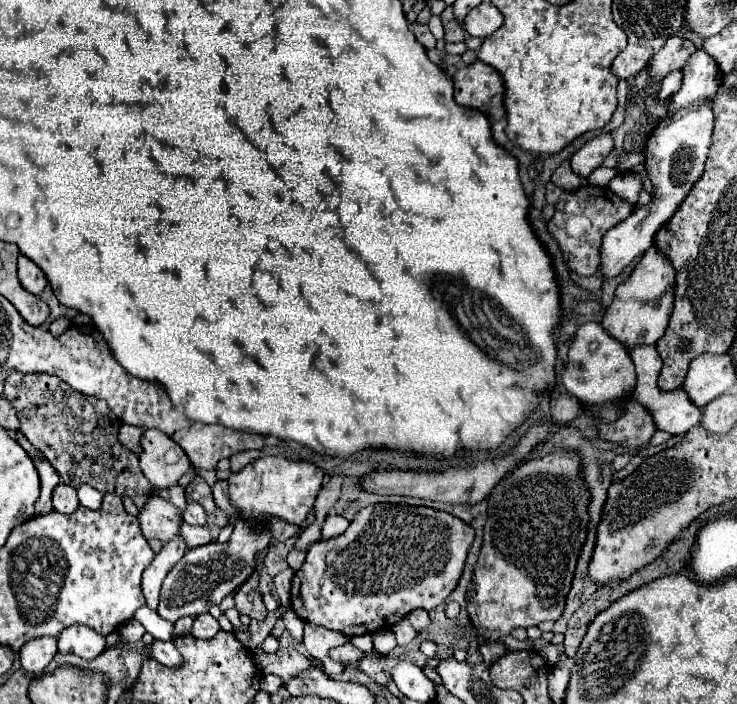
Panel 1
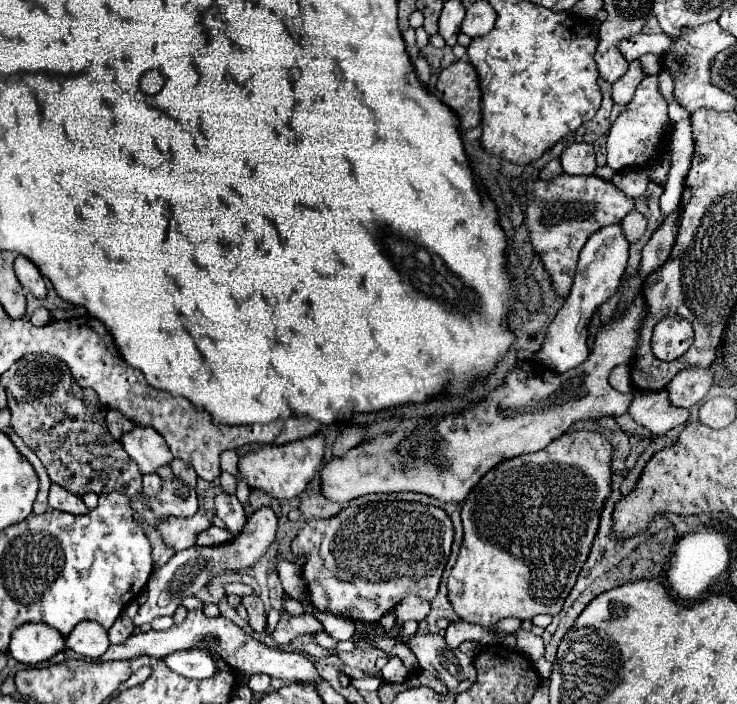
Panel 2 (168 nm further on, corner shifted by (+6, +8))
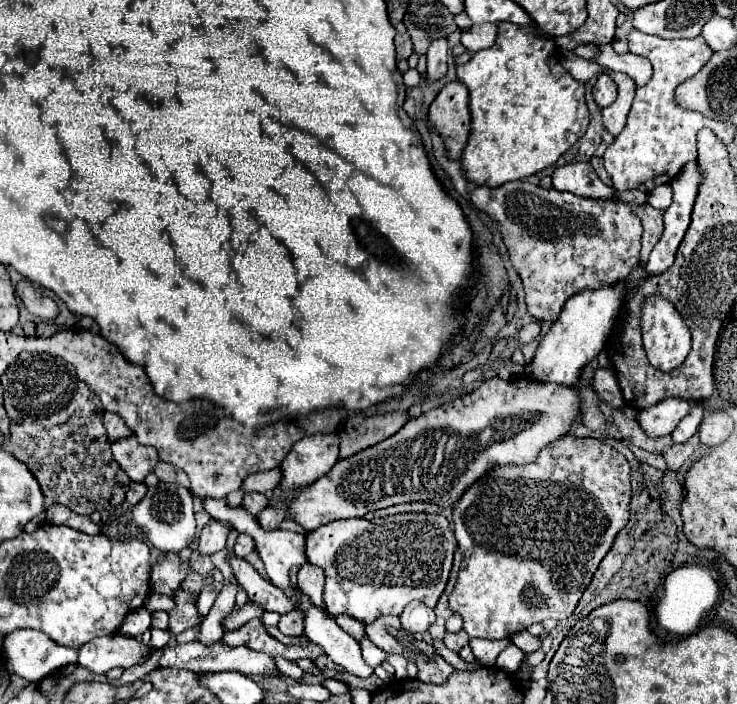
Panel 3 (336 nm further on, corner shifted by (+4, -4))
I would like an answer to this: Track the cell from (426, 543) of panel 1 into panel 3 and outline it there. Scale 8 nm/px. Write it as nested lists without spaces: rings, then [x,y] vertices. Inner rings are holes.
[[[396,514],[374,520],[336,520],[306,534],[308,562],[326,572],[326,610],[332,612],[332,616],[348,614],[364,624],[370,624],[382,614],[400,616],[404,606],[412,600],[420,600],[434,608],[446,588],[454,550],[454,532],[448,520],[440,514]]]

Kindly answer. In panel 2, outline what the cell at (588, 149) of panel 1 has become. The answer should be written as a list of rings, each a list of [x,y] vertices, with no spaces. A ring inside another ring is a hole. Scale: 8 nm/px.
[[[588,142],[568,146],[560,156],[562,168],[566,174],[594,174],[596,170],[596,154],[594,146]]]

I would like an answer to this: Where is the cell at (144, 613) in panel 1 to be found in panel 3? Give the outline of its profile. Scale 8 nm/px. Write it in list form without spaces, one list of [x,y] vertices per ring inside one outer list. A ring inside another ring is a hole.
[[[152,630],[152,640],[150,640],[150,646],[152,648],[164,648],[166,644],[170,642],[170,632],[168,630]]]

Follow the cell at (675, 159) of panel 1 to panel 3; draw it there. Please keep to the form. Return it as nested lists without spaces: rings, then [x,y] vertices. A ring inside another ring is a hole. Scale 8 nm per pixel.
[[[612,284],[602,290],[584,290],[572,296],[548,334],[542,338],[532,362],[524,368],[524,376],[536,382],[556,382],[560,386],[574,386],[582,374],[582,368],[592,362],[606,344],[614,318],[620,312],[624,300],[624,284]]]

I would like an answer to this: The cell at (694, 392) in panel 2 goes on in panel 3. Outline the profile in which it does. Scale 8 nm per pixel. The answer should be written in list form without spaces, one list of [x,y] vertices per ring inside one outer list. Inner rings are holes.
[[[668,398],[668,400],[662,400],[660,404],[654,404],[652,408],[640,410],[636,420],[648,436],[652,436],[652,438],[668,436],[676,428],[676,424],[688,414],[690,406],[692,406],[692,402],[688,402],[688,400]]]

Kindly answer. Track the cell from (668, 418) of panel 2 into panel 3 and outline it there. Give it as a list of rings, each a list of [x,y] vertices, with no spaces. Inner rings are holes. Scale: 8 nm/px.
[[[694,404],[692,410],[688,412],[688,416],[684,420],[680,420],[678,428],[672,432],[672,440],[676,444],[682,444],[682,442],[690,440],[696,434],[696,430],[698,430],[698,426],[702,422],[702,412],[704,412],[702,404]]]

